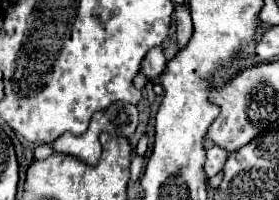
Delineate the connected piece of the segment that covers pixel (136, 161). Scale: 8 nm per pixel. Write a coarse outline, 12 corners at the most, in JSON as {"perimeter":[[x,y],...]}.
{"perimeter":[[135,155],[130,165],[130,181],[140,179],[145,158]]}

